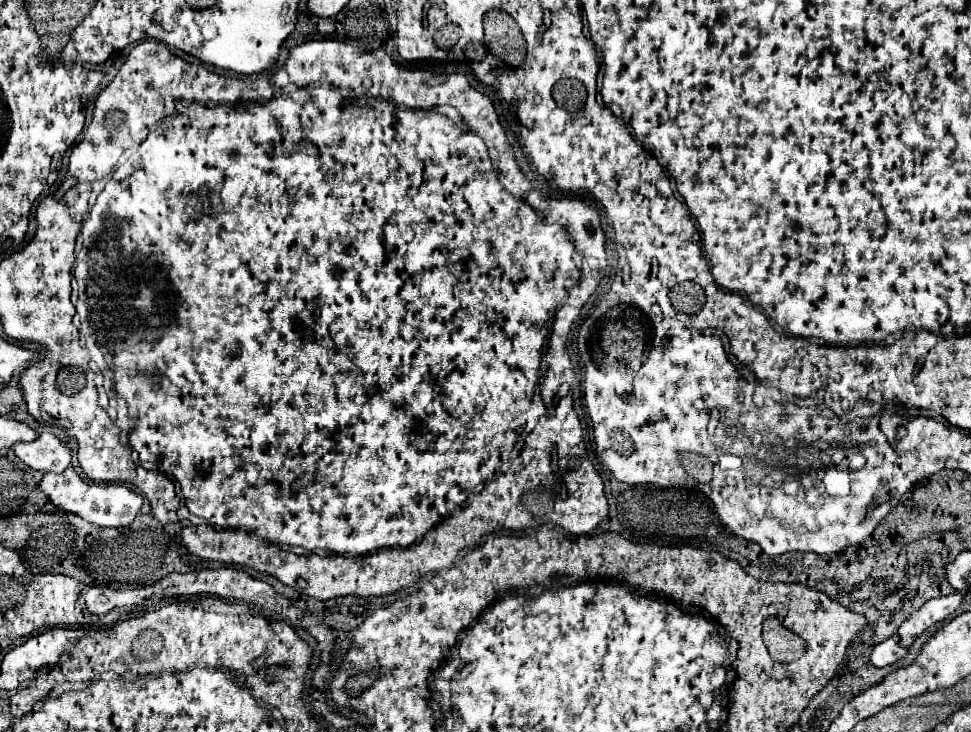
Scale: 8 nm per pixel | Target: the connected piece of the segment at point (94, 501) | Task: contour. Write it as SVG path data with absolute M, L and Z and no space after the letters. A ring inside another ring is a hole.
M73 468L65 470L63 474L45 474L41 490L51 498L55 506L63 508L65 512L77 514L97 526L129 526L143 506L143 496L133 492L125 484L95 484L81 478Z

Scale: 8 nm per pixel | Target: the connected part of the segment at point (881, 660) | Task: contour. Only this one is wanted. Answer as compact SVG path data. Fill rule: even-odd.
M895 634L895 636L887 638L885 642L881 642L879 646L875 646L875 650L871 654L871 662L873 662L873 666L883 668L883 666L891 666L891 664L899 662L905 656L907 656L907 648L903 648L899 644L899 636Z

